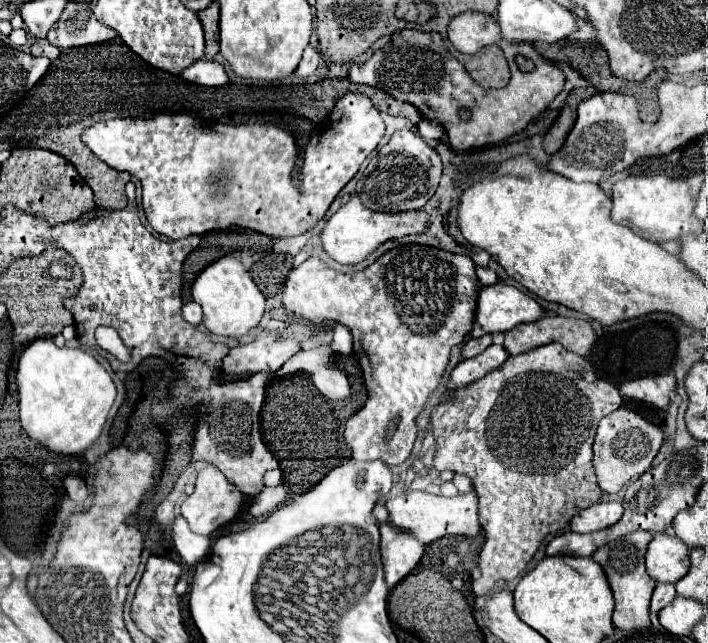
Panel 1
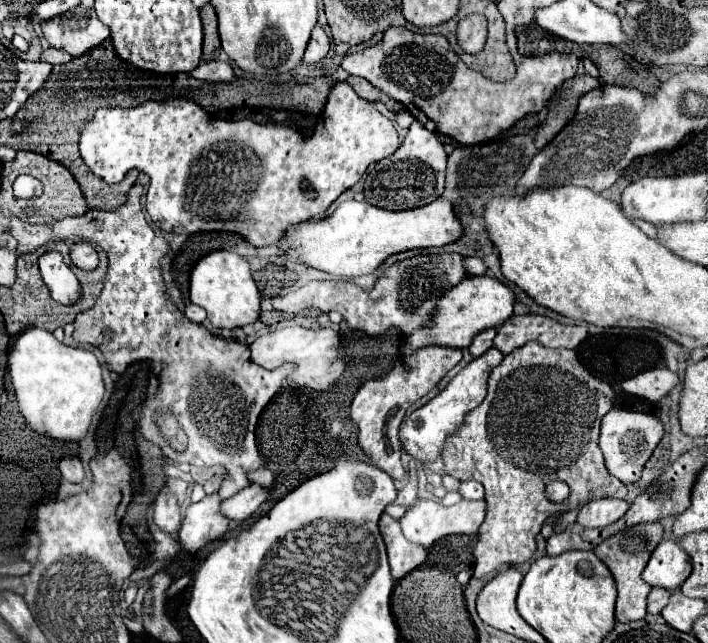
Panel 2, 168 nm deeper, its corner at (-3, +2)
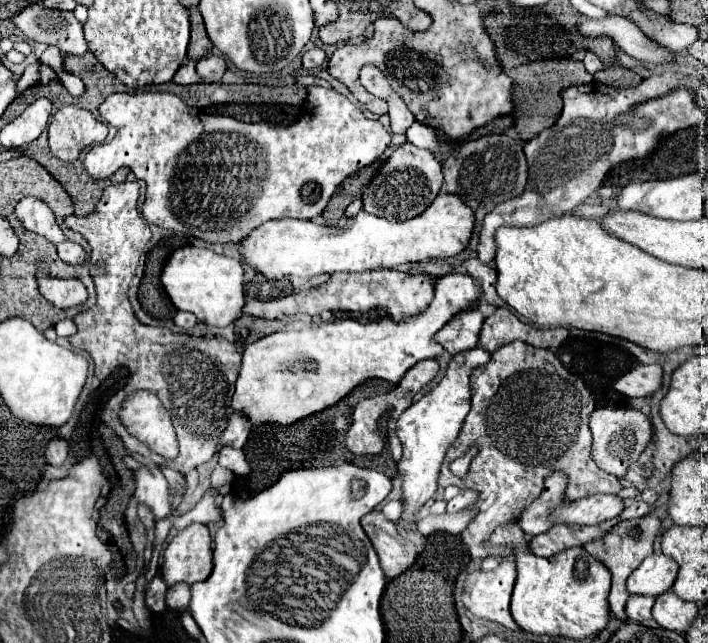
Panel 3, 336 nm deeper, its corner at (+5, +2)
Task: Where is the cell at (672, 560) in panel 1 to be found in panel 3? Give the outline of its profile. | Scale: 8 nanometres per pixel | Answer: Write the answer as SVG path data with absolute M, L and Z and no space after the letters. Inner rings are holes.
M652 553L628 577L628 591L632 595L658 597L674 585L676 575L678 575L678 563L672 557L664 553Z

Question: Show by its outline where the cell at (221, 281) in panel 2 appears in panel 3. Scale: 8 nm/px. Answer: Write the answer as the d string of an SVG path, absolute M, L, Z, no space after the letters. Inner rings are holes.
M182 247L168 259L162 271L162 285L176 309L194 313L202 325L226 327L242 317L244 273L238 259L220 255L206 247Z

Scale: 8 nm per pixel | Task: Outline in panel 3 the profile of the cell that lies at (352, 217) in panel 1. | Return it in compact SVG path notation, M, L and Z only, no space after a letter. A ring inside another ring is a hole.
M438 195L432 205L414 219L388 221L360 211L338 227L300 219L274 219L254 229L242 243L244 261L268 279L284 275L314 277L332 273L364 273L380 267L396 269L402 263L432 257L454 257L466 249L474 229L474 213L456 195Z

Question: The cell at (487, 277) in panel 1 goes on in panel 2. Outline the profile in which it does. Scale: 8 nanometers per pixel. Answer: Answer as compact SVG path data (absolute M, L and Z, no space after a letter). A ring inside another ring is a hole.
M466 257L466 271L468 271L468 275L484 275L486 265L478 257Z

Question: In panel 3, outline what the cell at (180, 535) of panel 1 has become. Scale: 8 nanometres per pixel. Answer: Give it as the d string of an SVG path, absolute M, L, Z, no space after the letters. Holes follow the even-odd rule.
M146 465L140 471L134 471L136 477L136 491L134 497L144 503L156 521L168 517L172 505L170 505L170 487L168 481L164 479L160 467L156 465Z

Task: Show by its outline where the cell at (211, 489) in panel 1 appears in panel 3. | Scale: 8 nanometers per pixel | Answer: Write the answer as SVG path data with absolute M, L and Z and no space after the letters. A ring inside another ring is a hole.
M190 523L178 531L164 549L162 575L166 585L204 581L212 569L212 537L206 525Z

